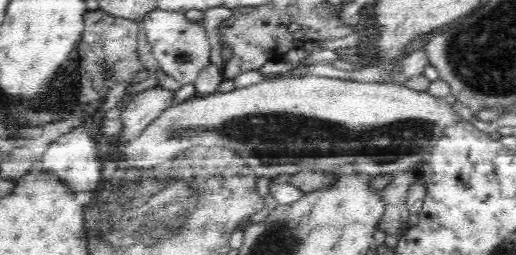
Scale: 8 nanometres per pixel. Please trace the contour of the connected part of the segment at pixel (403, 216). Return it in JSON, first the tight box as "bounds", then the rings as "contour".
{"bounds":[378,170,417,238],"contour":[[[403,170],[394,174],[391,183],[385,187],[384,202],[385,212],[378,222],[380,228],[386,234],[394,234],[399,238],[406,233],[407,212],[406,198],[409,188],[417,182],[417,170]]]}

